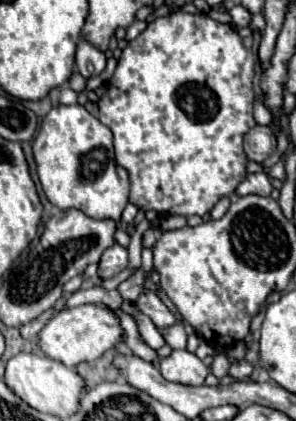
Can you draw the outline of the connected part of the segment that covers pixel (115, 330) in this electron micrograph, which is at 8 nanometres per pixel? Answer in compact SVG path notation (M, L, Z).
M80 305L74 309L62 309L58 315L54 315L38 333L38 347L46 357L56 359L72 369L80 363L98 359L104 351L112 349L114 343L118 343L120 339L122 329L112 309L100 305Z

